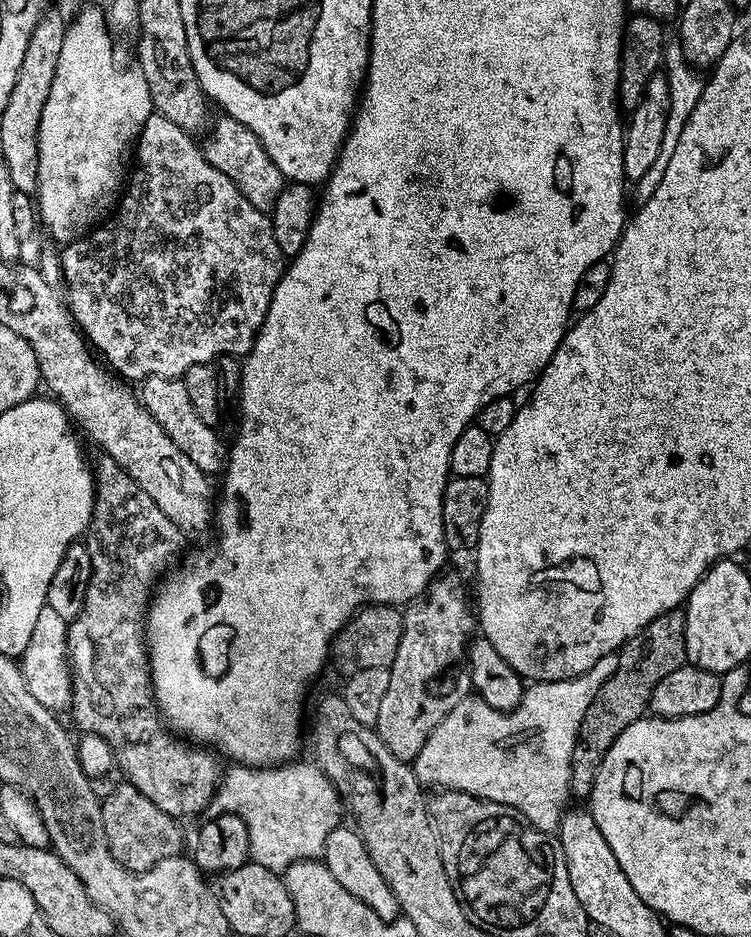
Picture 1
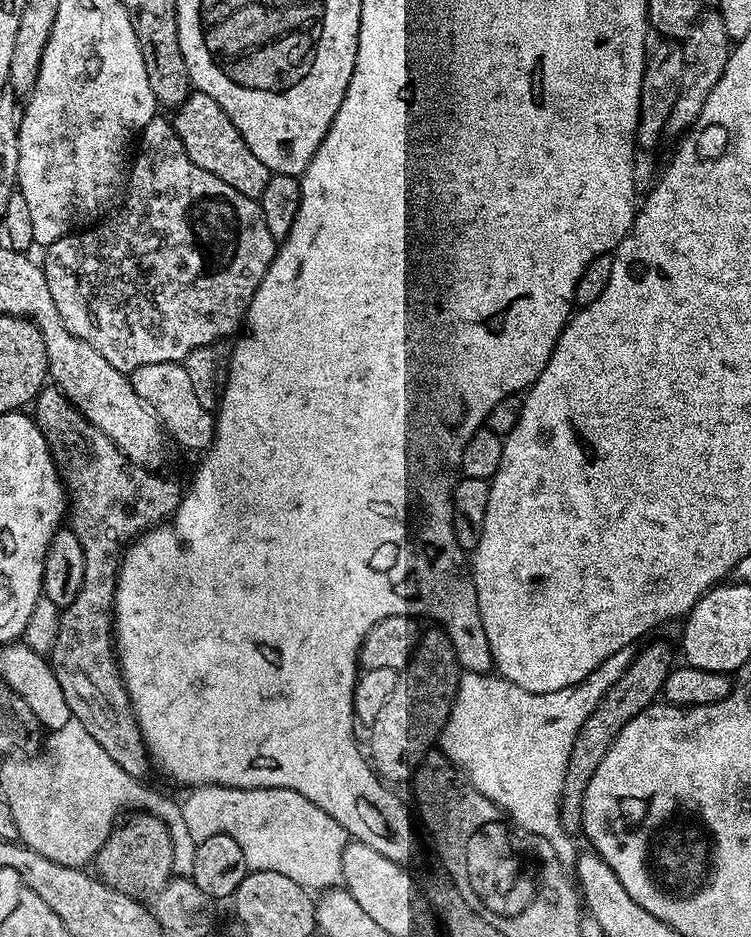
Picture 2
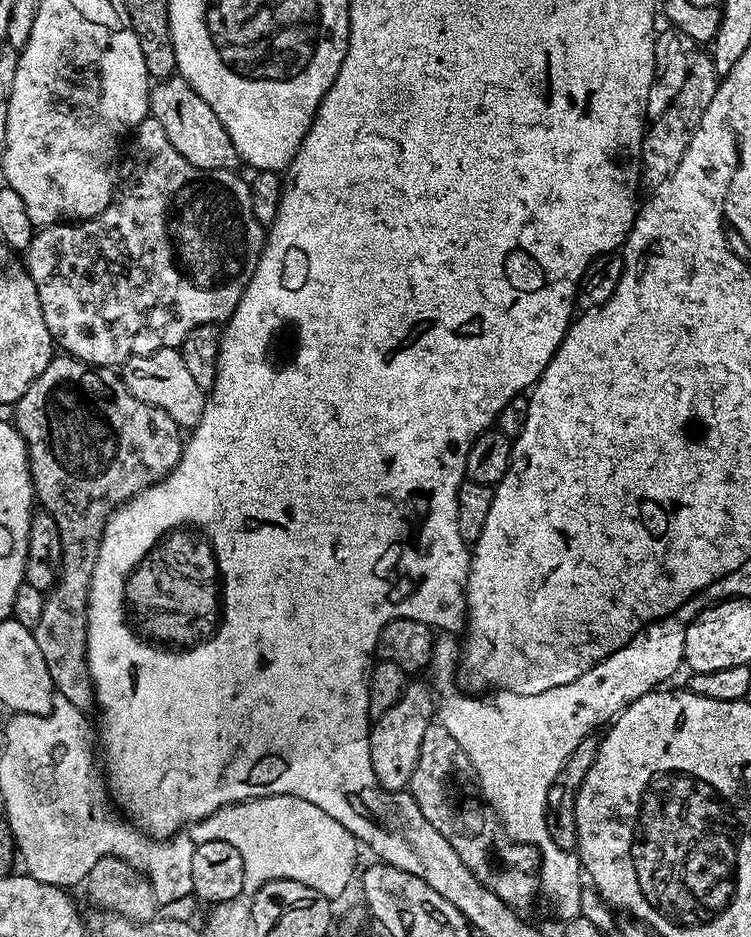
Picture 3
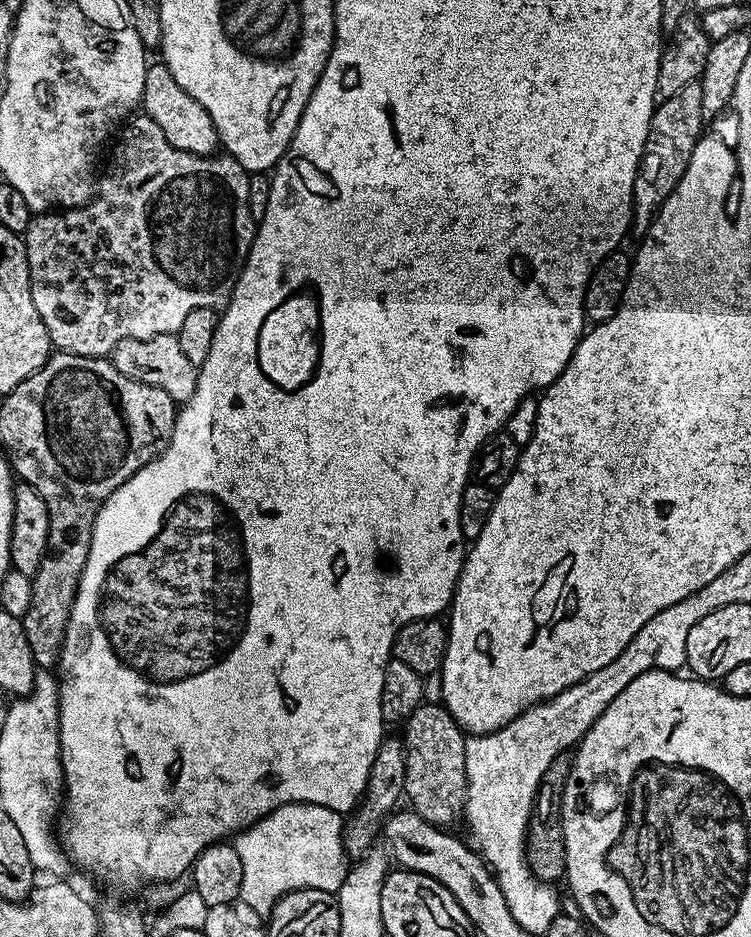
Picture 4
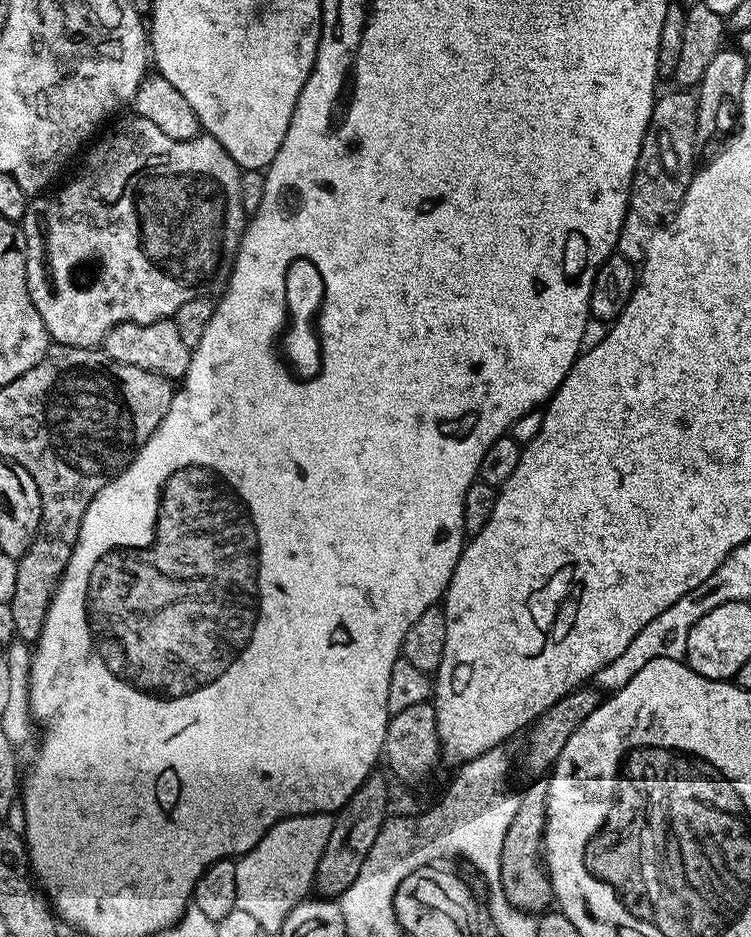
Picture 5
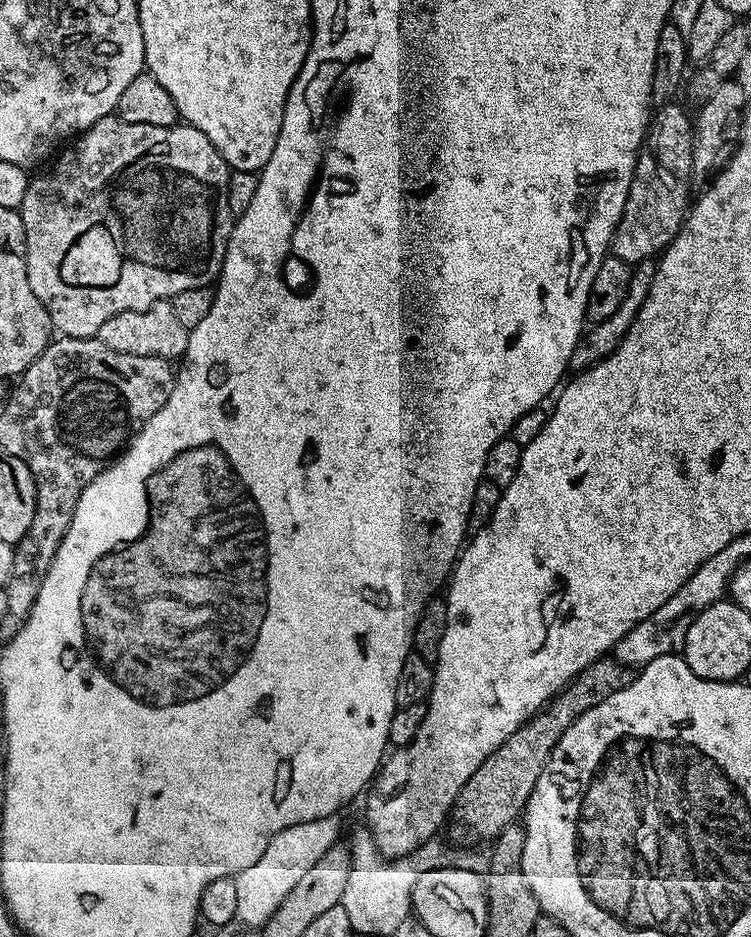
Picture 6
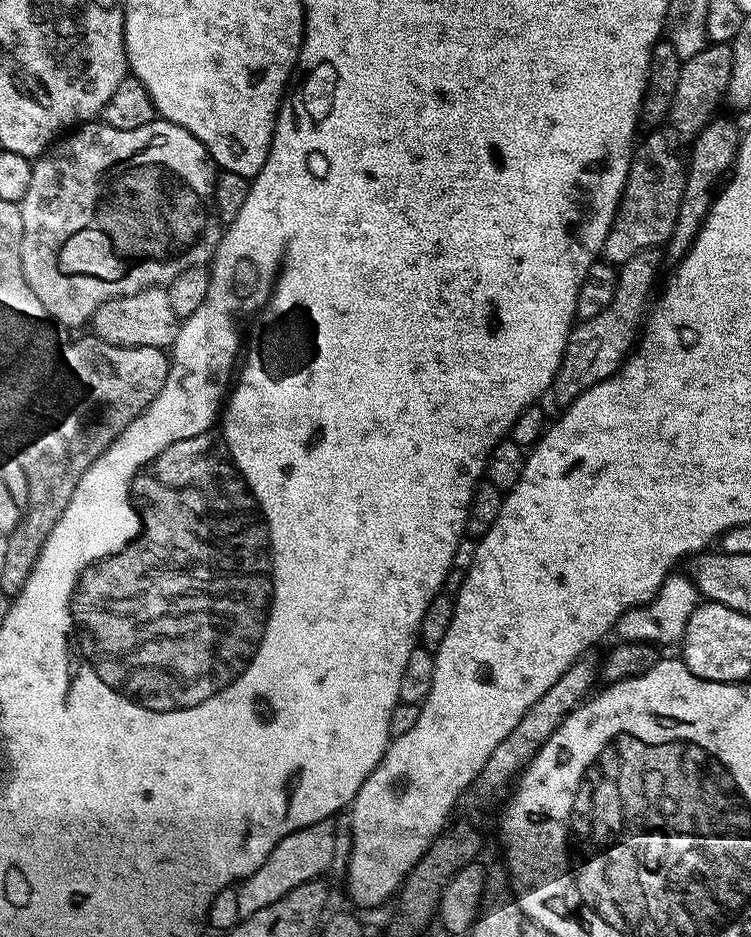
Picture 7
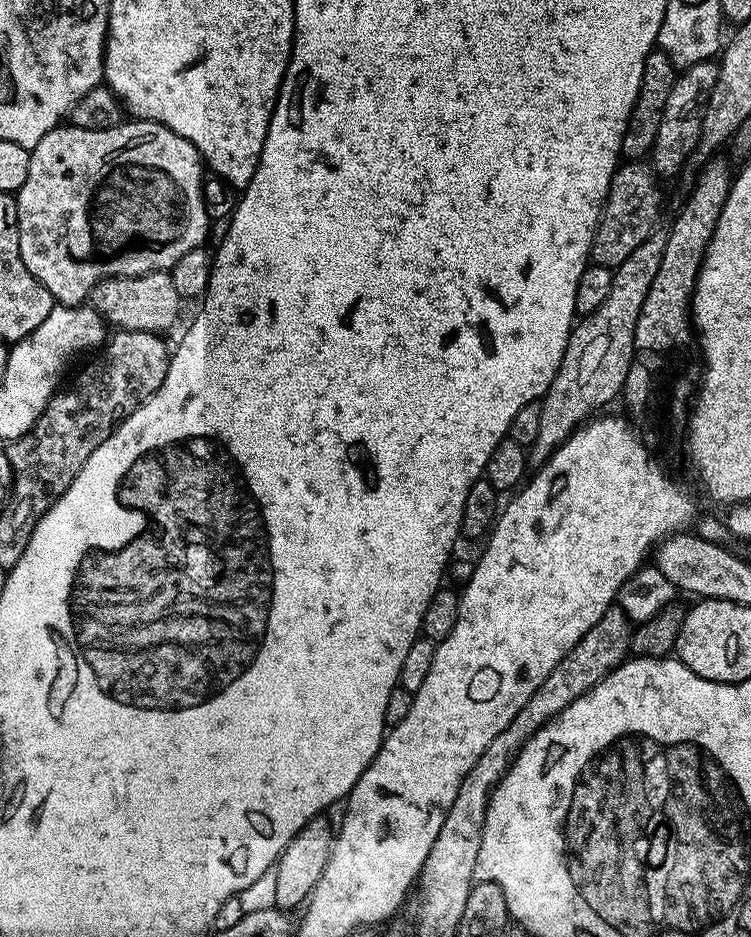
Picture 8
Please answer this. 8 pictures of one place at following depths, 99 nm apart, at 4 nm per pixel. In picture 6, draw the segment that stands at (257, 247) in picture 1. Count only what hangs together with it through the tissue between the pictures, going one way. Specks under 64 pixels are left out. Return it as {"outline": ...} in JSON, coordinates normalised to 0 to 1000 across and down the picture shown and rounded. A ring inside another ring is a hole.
{"outline":[[[150,122],[125,130],[125,134],[108,141],[89,157],[68,172],[71,175],[65,184],[59,184],[55,188],[44,187],[39,191],[35,211],[29,211],[29,220],[24,224],[35,250],[35,284],[40,297],[40,309],[45,309],[51,322],[61,327],[69,340],[69,349],[80,359],[126,360],[136,352],[136,347],[146,344],[146,339],[152,339],[152,335],[188,333],[205,327],[212,320],[228,321],[229,317],[242,314],[242,309],[258,309],[258,305],[286,304],[298,283],[301,263],[306,258],[312,238],[306,216],[301,216],[306,180],[296,164],[285,160],[285,152],[280,152],[280,147],[269,143],[269,139],[254,137],[252,132],[244,130],[236,130],[226,137],[189,134],[162,130],[158,124]]]}

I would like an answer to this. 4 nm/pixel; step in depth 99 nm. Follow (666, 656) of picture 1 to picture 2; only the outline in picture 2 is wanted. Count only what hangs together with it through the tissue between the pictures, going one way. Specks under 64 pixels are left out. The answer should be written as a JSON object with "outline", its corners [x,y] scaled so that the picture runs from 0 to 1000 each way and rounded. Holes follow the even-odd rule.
{"outline":[[[868,687],[864,692],[850,696],[836,709],[836,713],[807,736],[802,749],[791,753],[791,762],[775,771],[775,779],[764,783],[764,796],[759,796],[759,809],[754,813],[754,826],[748,835],[748,847],[746,848],[746,876],[748,886],[759,890],[767,890],[775,884],[775,856],[780,852],[780,839],[786,839],[786,830],[791,830],[791,822],[802,818],[802,809],[807,809],[807,800],[818,796],[823,783],[844,767],[855,758],[860,758],[867,751],[875,750],[880,742],[884,729],[891,717],[897,712],[895,705],[895,692],[889,687]]]}

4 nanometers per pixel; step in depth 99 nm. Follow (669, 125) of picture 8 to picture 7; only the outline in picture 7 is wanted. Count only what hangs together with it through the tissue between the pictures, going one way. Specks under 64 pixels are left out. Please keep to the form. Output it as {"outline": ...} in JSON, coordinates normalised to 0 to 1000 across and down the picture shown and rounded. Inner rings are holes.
{"outline":[[[944,46],[924,62],[909,65],[903,79],[903,96],[895,101],[895,112],[889,118],[889,128],[895,137],[905,145],[924,147],[941,134],[943,129],[955,123],[959,107],[965,106],[972,79],[977,70],[973,46]]]}

